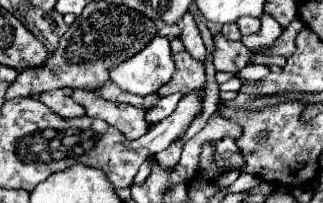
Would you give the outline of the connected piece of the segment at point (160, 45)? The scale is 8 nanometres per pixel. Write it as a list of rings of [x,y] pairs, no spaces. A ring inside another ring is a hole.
[[[155,37],[143,51],[111,69],[111,81],[133,95],[157,93],[175,73],[167,37]]]

